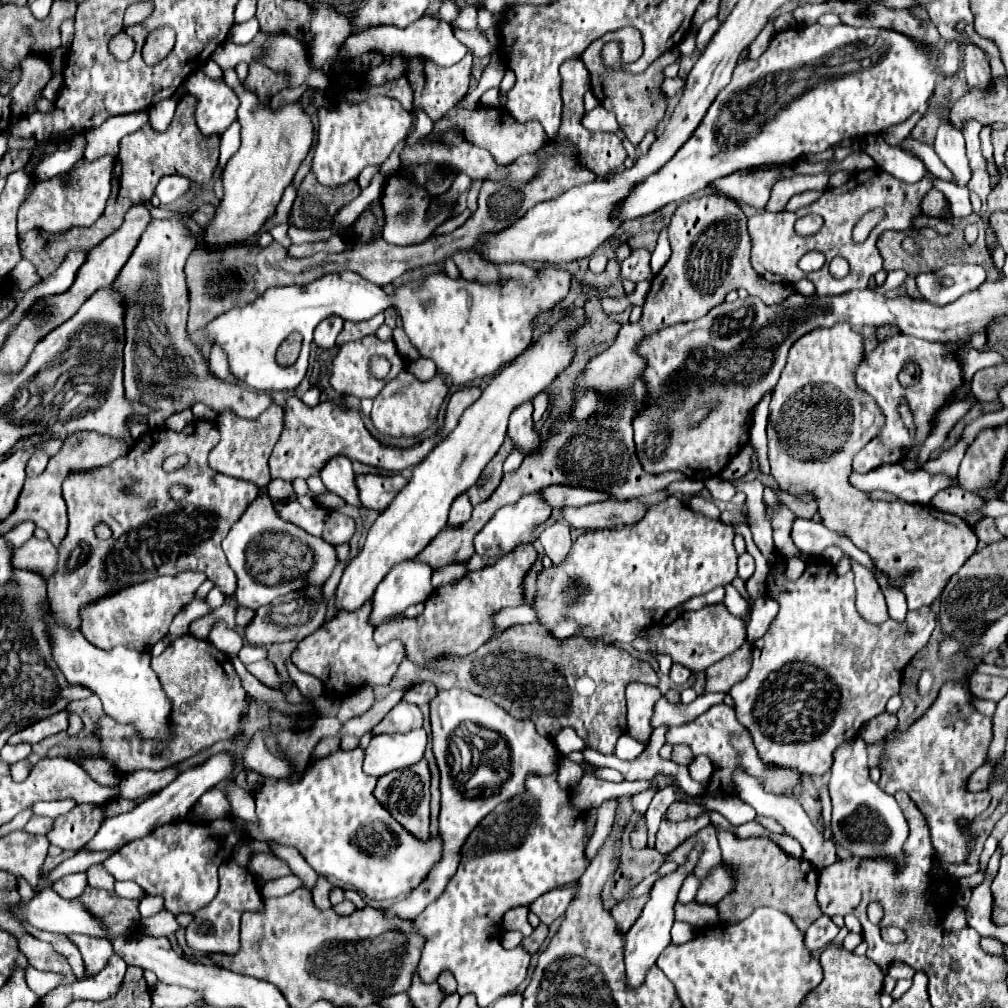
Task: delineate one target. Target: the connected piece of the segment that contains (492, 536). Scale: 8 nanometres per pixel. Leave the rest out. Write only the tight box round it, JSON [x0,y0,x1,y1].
[474,493,550,557]

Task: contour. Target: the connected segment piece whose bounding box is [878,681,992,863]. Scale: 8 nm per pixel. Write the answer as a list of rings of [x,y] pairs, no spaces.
[[[962,681],[946,683],[934,705],[910,729],[904,733],[896,731],[886,739],[886,759],[882,761],[882,779],[878,785],[890,795],[906,791],[912,797],[928,821],[932,847],[940,861],[960,863],[974,845],[970,837],[962,835],[956,819],[966,817],[972,821],[990,803],[990,793],[966,791],[966,779],[974,769],[984,765],[990,739],[990,717],[980,715],[970,705],[970,691],[962,687]]]

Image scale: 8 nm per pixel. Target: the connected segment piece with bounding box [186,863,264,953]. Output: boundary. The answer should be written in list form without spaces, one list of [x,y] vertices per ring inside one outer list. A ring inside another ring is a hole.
[[[222,863],[220,867],[220,889],[212,903],[194,915],[194,921],[186,927],[186,941],[192,951],[214,951],[214,953],[236,953],[240,949],[240,917],[246,911],[262,911],[264,901],[258,895],[258,885],[248,871],[228,867],[238,867],[236,863]]]

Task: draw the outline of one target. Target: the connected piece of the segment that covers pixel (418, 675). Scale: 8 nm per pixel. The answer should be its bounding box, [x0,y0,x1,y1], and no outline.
[392,623,658,755]

